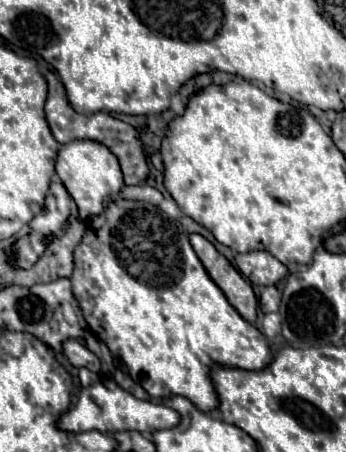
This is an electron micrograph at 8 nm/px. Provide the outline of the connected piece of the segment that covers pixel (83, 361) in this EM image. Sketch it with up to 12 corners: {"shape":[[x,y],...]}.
{"shape":[[75,339],[63,343],[63,355],[75,367],[99,373],[101,361]]}

